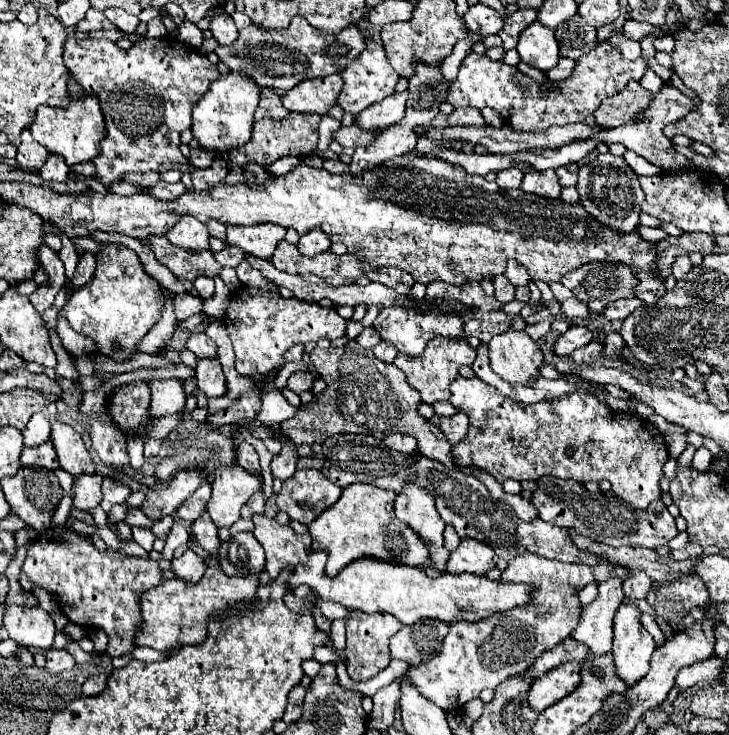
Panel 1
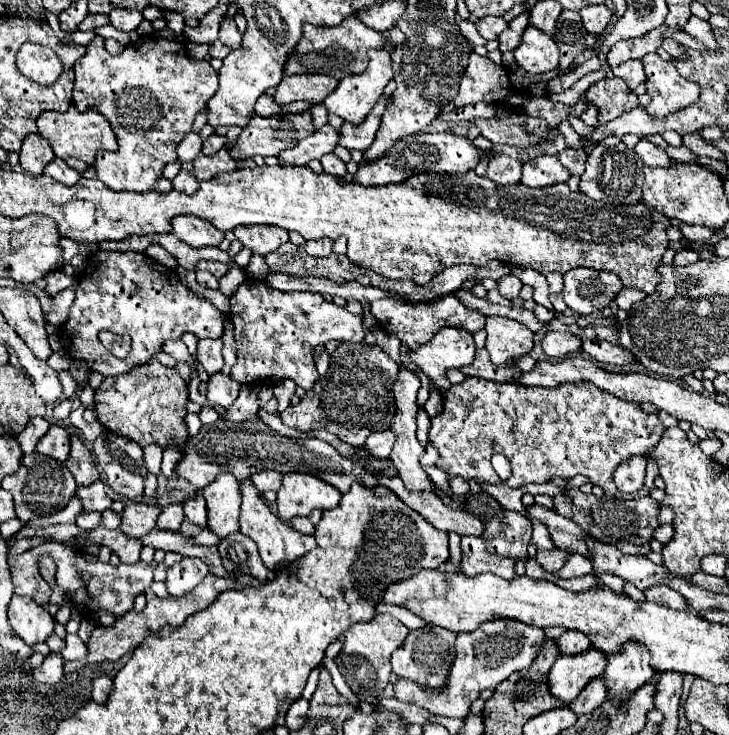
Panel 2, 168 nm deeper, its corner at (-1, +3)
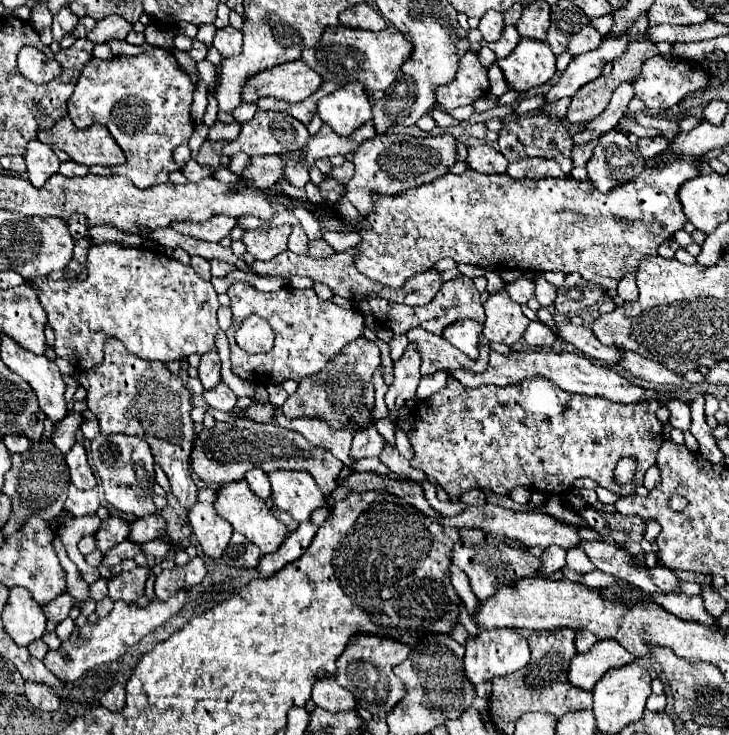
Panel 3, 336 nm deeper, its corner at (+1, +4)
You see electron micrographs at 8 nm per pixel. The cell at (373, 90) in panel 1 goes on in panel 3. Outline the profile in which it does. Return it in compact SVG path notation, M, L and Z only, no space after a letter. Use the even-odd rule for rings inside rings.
M359 82L345 84L343 88L323 96L317 102L317 116L333 128L335 134L349 136L359 126L371 122L371 104L365 98L365 86Z

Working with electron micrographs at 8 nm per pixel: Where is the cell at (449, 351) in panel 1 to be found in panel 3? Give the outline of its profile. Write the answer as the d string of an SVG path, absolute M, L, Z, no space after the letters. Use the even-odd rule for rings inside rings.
M463 318L463 320L457 320L455 324L447 326L443 332L443 338L447 342L451 342L455 348L459 348L463 354L467 354L469 358L477 358L481 330L483 330L483 322Z

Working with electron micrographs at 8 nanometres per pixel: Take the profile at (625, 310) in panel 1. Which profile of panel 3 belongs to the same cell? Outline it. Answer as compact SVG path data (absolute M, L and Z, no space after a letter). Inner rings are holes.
M625 274L617 286L617 294L625 300L625 302L631 302L637 298L639 290L637 290L637 284L635 284L635 276L633 274Z

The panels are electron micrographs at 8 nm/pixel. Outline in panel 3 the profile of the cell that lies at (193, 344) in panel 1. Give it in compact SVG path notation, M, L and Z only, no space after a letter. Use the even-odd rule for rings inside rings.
M215 350L201 356L199 378L205 386L205 390L211 390L221 382L221 360L219 360L219 354Z

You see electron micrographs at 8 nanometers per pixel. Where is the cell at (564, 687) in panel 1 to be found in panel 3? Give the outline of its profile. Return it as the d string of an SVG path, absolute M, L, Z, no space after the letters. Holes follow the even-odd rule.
M601 640L593 650L577 654L569 668L569 682L583 690L593 690L593 686L611 668L625 666L633 662L635 656L629 654L617 640Z

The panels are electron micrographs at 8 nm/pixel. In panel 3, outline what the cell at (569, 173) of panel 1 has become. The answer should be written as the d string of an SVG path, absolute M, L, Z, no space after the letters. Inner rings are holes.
M589 142L589 144L581 144L581 146L575 146L573 148L573 166L585 166L589 162L589 158L593 156L593 150L595 150L597 142Z

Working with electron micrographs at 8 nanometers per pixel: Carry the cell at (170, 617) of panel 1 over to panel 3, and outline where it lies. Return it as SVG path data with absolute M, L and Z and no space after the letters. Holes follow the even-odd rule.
M185 590L177 592L169 600L155 598L145 608L139 608L137 604L115 602L109 616L99 618L95 624L85 624L81 628L77 626L71 632L71 636L65 642L61 642L61 648L55 652L49 652L43 662L49 666L49 670L53 670L57 674L57 678L61 678L65 682L75 682L87 670L91 670L99 664L109 664L109 662L117 660L119 656L123 656L123 648L131 648L143 636L147 636L149 632L159 628L163 622L167 622L173 614L177 614L181 610L183 602L185 602Z

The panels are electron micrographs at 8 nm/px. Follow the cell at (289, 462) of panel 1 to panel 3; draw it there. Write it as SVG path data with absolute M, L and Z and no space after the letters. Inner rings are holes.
M249 470L245 474L245 480L249 484L249 488L253 490L253 494L257 494L261 500L267 500L271 496L271 484L269 484L269 478L263 470Z

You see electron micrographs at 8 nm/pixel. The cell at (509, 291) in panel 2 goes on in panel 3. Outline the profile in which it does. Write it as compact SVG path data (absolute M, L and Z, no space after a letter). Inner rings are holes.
M519 278L517 282L507 284L505 288L507 288L511 300L515 300L517 304L527 304L527 300L533 298L533 286L535 286L533 280L529 280L529 278Z

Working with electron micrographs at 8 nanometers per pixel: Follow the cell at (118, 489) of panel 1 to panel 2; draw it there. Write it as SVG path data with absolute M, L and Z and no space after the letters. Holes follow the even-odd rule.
M95 481L87 487L79 487L77 497L83 501L85 511L105 511L113 503L113 499L107 495L105 485L101 481Z

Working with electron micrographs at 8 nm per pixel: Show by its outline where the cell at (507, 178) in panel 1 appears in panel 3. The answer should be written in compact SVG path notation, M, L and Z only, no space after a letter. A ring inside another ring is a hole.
M469 144L467 146L467 168L481 174L503 174L507 168L505 156L489 144Z

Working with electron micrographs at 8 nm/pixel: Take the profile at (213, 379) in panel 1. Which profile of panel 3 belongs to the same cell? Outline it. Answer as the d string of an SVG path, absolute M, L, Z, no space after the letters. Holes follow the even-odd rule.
M219 382L213 390L203 392L203 398L211 408L223 410L223 412L231 412L237 402L237 396L233 394L233 390L225 382Z

